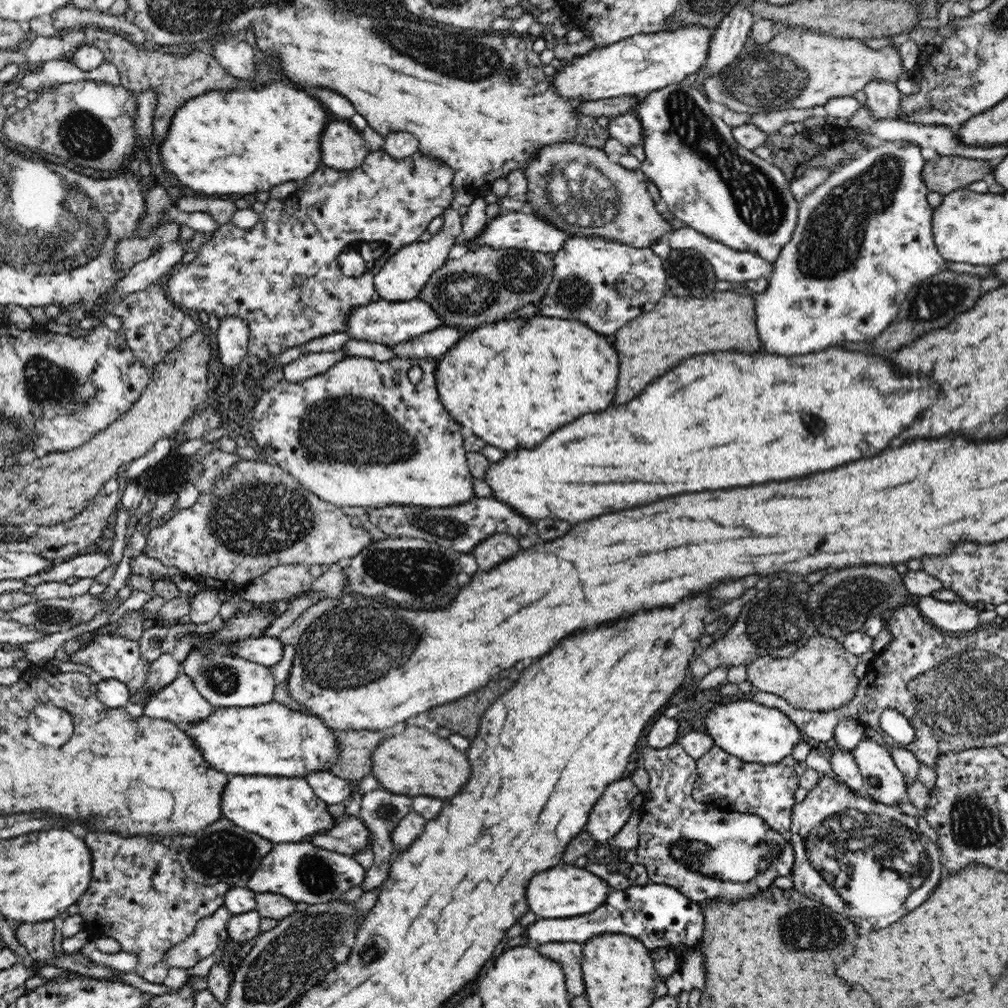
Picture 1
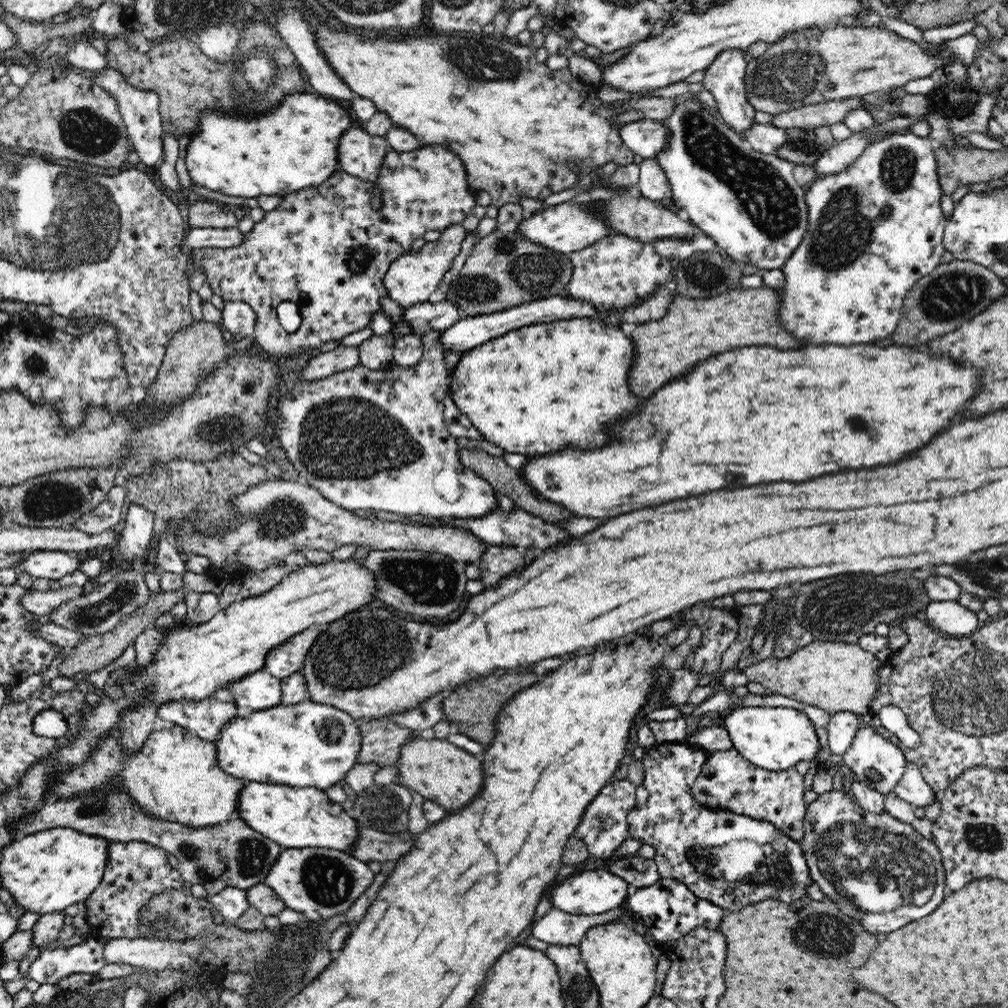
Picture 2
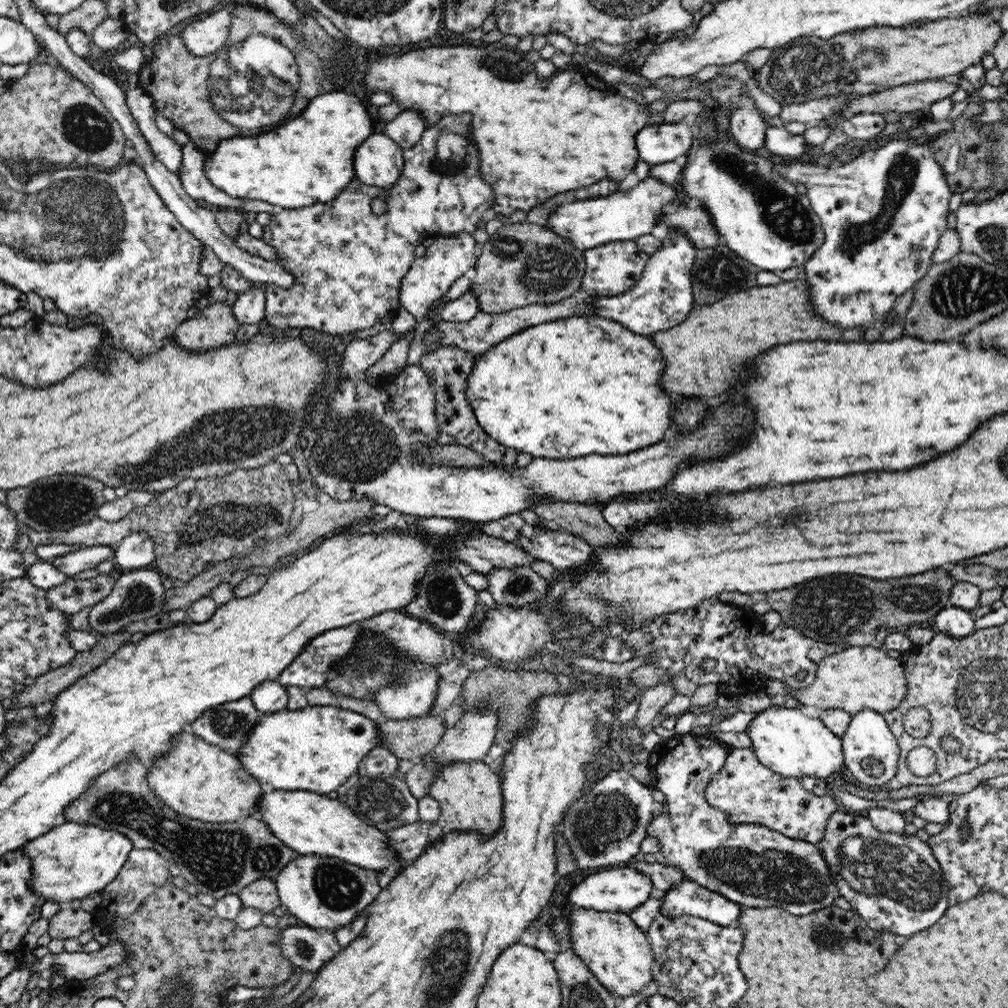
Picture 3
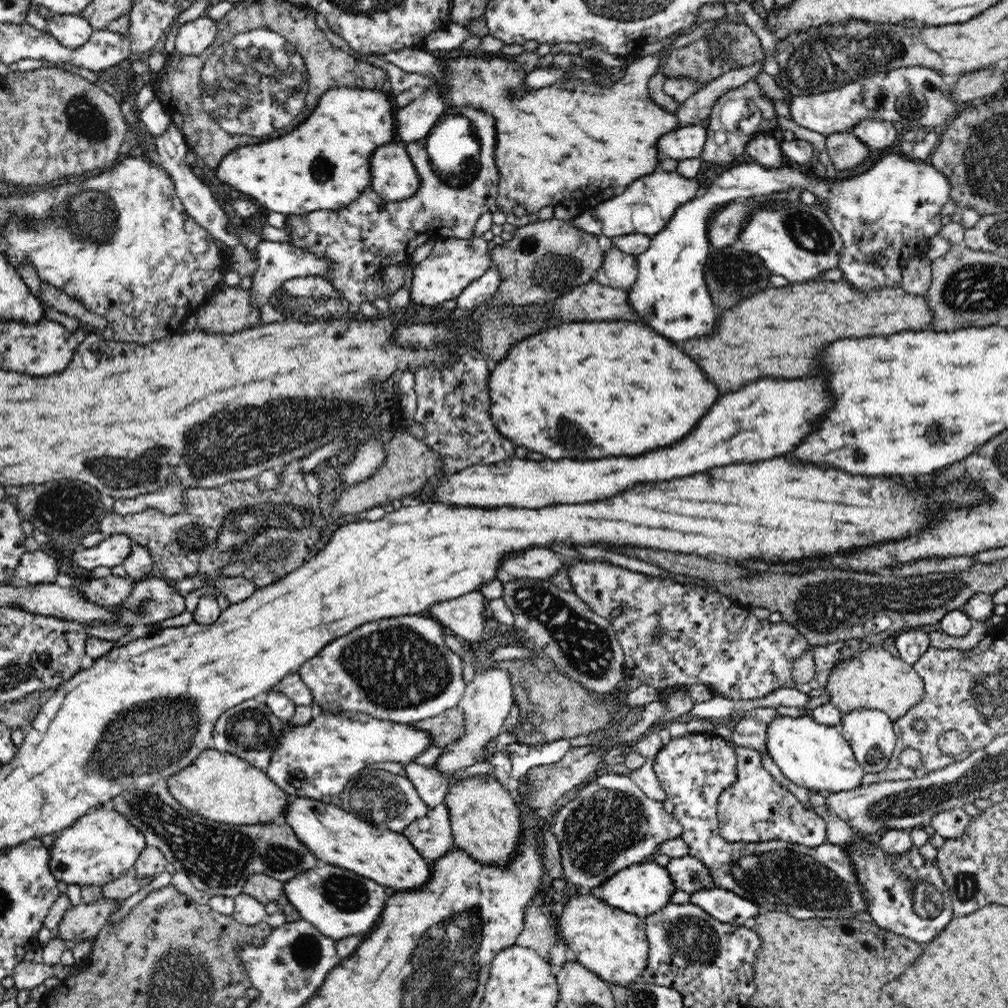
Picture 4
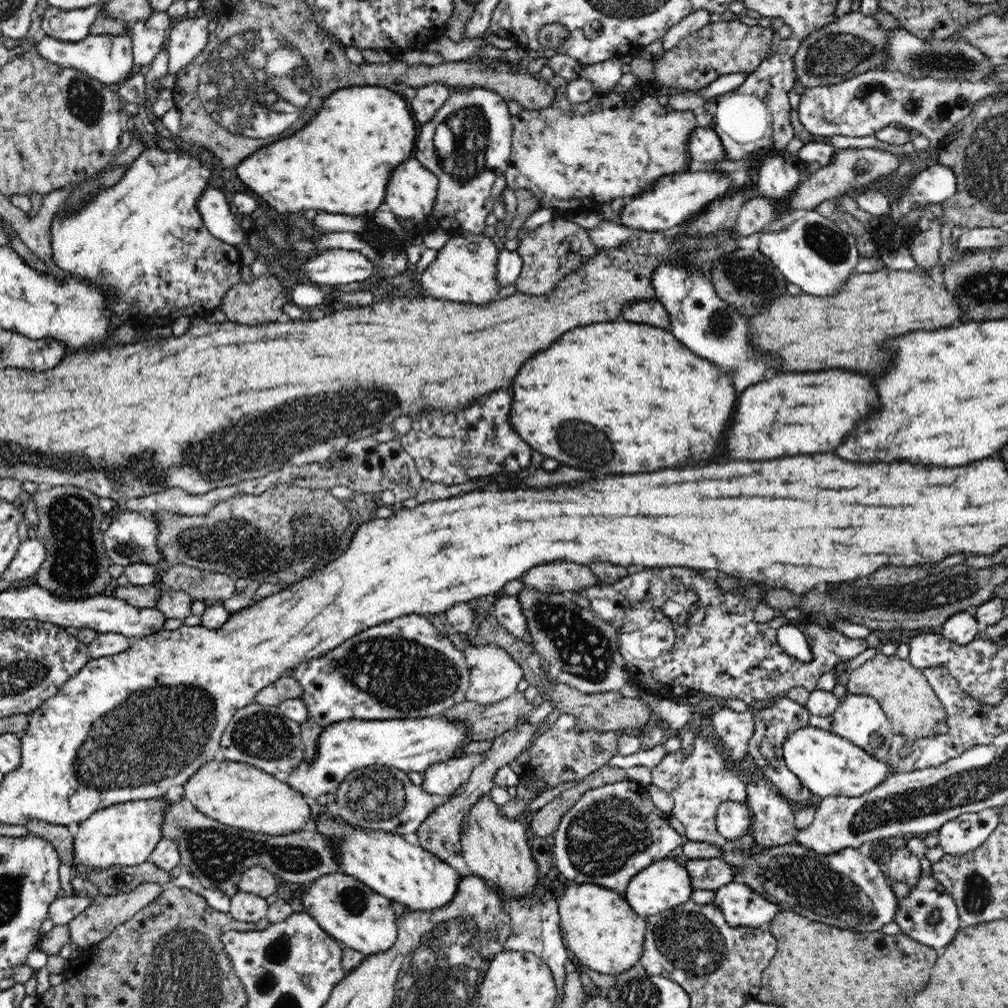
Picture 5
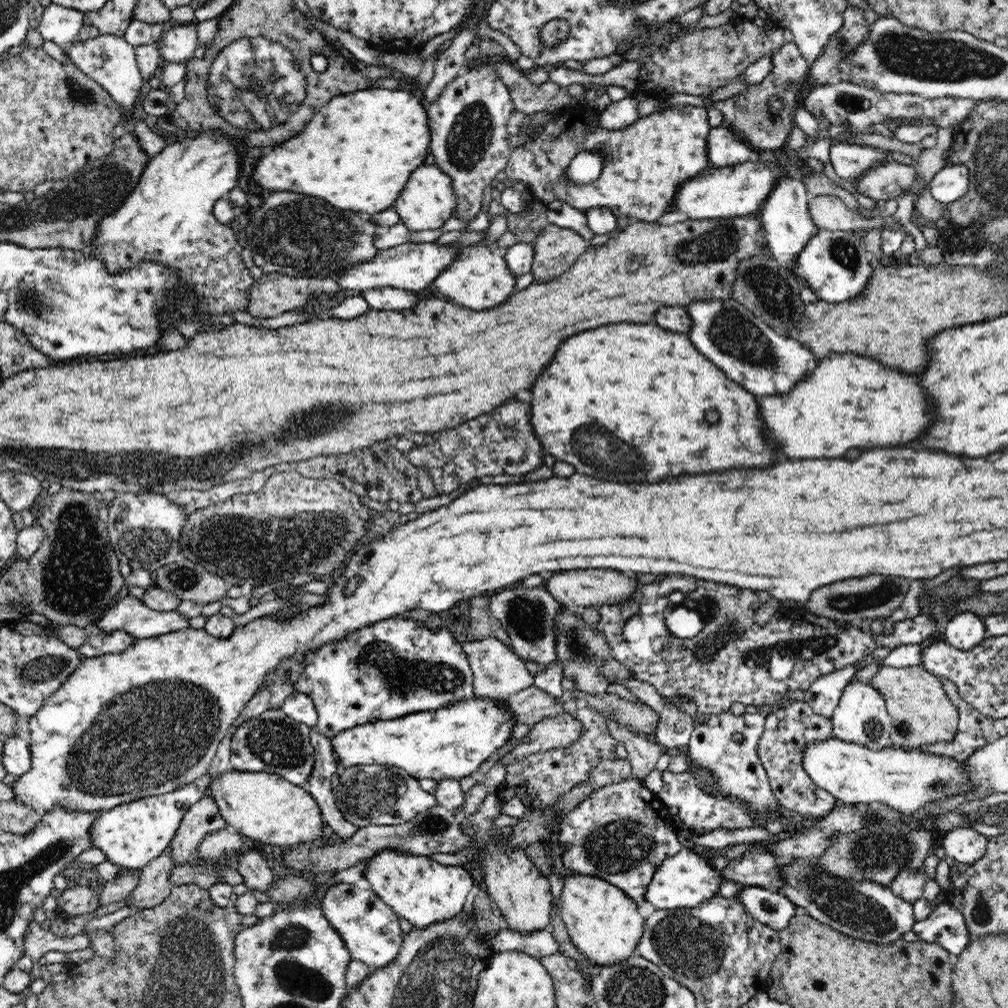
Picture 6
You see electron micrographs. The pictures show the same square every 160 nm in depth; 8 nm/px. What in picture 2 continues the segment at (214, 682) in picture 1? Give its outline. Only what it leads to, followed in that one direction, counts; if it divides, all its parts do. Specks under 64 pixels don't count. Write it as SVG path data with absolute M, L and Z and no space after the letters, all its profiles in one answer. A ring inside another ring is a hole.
M264 669L244 674L244 678L230 682L222 689L228 689L231 703L236 704L240 716L267 710L282 703L279 678Z

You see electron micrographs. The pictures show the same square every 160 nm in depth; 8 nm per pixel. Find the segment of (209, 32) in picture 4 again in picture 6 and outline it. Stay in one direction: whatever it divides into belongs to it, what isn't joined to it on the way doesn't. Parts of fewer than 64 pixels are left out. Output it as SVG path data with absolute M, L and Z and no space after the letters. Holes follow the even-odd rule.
M197 22L174 26L160 35L158 45L161 57L175 66L188 62L199 53Z

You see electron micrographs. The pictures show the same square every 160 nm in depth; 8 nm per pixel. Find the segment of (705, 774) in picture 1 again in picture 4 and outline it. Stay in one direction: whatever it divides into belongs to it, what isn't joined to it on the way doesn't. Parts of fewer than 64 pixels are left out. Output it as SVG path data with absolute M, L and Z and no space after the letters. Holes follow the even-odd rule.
M736 747L737 780L721 790L717 802L717 817L722 839L728 842L785 841L809 848L827 843L826 822L813 810L806 809L764 769L758 751Z

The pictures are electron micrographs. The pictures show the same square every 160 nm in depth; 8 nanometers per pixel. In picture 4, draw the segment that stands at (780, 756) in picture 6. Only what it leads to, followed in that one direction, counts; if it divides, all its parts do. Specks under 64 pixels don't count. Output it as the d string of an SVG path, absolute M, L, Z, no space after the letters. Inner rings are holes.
M772 707L754 708L740 714L734 724L731 740L736 747L747 747L766 752L765 739L768 725L778 716Z

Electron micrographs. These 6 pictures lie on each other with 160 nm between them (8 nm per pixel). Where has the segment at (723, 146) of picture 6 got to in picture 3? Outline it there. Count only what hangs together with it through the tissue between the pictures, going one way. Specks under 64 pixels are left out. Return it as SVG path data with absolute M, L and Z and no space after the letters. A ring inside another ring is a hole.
M685 121L656 126L644 126L636 132L634 145L638 149L639 160L649 165L676 161L692 146L692 131Z

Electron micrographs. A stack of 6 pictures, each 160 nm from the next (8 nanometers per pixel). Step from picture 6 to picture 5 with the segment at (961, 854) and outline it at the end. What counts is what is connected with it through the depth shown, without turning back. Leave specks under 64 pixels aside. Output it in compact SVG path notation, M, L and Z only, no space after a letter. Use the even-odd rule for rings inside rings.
M1001 806L982 812L964 813L948 820L938 828L940 846L950 854L964 854L981 846L996 828Z

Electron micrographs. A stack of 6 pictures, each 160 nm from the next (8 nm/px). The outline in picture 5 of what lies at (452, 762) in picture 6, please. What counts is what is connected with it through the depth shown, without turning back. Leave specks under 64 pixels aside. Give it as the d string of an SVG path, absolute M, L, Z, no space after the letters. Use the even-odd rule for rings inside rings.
M406 718L406 719L389 719L389 720L360 720L349 719L341 722L334 722L320 732L317 739L317 754L309 760L302 758L300 765L297 765L286 778L281 778L285 784L302 793L304 798L317 799L322 794L328 795L332 790L336 790L342 786L342 782L348 774L352 774L354 770L361 770L364 767L372 767L378 765L380 767L392 766L402 770L404 773L425 772L433 763L441 762L440 760L448 760L448 758L456 758L455 751L458 751L464 744L469 743L467 729L460 722L453 722L446 718Z

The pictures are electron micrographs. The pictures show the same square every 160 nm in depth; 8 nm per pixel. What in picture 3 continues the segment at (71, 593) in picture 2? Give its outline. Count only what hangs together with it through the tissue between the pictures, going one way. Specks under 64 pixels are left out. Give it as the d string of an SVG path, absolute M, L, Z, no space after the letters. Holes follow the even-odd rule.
M99 574L85 580L69 578L64 584L46 590L48 606L64 614L80 612L106 598L114 586L115 578L109 574Z

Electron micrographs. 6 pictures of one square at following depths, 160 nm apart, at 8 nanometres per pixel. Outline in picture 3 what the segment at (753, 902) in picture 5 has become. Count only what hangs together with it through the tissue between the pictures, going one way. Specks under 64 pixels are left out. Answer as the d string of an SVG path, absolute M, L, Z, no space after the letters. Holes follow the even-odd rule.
M684 879L672 888L664 890L659 913L666 917L694 915L719 925L734 925L742 908L724 898L720 893L712 892Z

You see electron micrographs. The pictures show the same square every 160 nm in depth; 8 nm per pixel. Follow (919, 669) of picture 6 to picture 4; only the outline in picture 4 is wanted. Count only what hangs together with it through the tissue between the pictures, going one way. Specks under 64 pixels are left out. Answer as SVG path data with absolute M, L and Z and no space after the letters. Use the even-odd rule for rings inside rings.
M871 643L870 648L856 652L851 658L833 667L823 693L827 694L829 703L838 707L844 715L856 710L875 709L896 721L921 702L924 683L911 664L890 655L880 644Z

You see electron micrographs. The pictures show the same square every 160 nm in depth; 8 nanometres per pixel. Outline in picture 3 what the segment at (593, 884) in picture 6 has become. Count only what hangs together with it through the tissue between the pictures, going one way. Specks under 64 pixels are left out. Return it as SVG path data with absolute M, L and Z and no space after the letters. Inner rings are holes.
M573 908L569 924L574 952L615 998L638 994L652 982L652 967L655 963L652 945L647 935L636 928L636 923L626 913Z

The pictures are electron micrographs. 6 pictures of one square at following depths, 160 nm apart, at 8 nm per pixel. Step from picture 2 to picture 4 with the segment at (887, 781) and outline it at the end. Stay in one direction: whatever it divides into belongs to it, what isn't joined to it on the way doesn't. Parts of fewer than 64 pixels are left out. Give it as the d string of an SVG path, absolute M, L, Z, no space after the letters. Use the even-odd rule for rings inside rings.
M866 709L845 714L840 726L840 735L850 744L854 757L865 774L880 774L888 768L898 735L894 733L893 721L884 712Z

